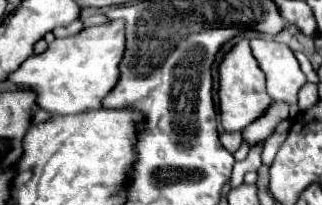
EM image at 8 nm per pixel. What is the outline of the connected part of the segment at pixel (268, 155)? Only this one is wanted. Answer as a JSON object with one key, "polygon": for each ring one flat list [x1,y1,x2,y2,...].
{"polygon":[[285,132,285,134,273,134,273,136,265,142,263,152,261,152,261,160,263,160,265,166,271,166,271,164,273,164,275,154,277,154,281,142,285,142,285,138,287,138,287,132]]}

